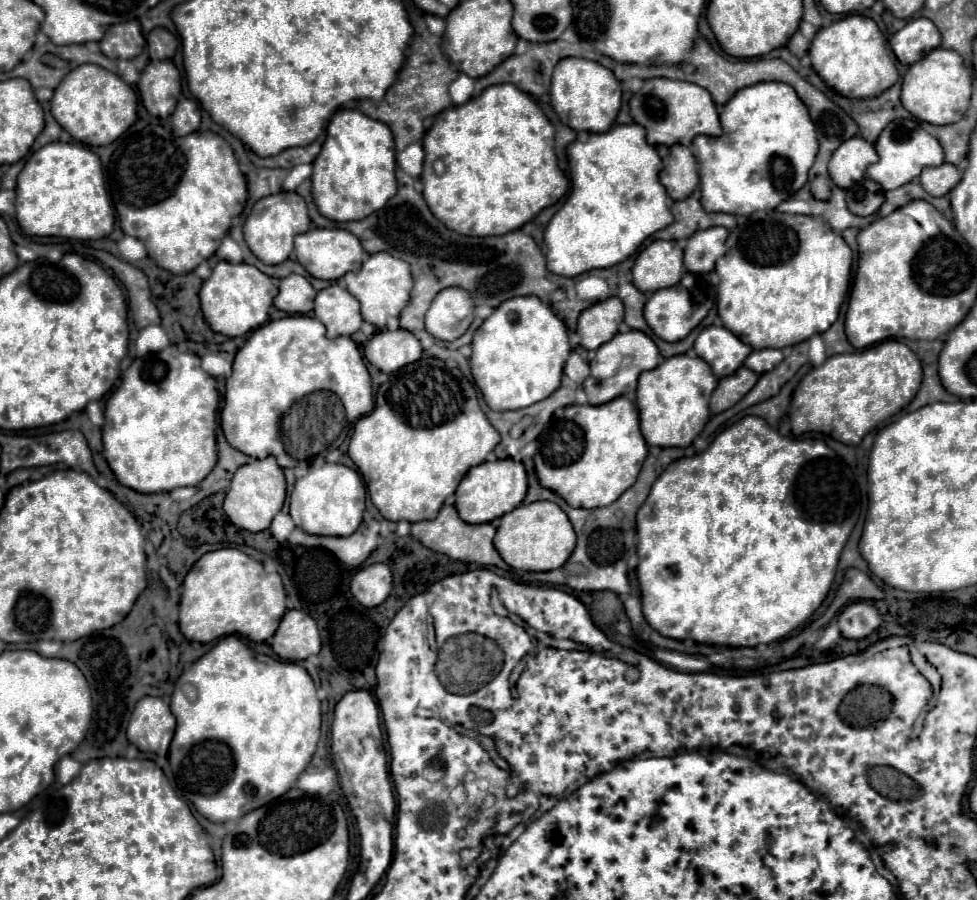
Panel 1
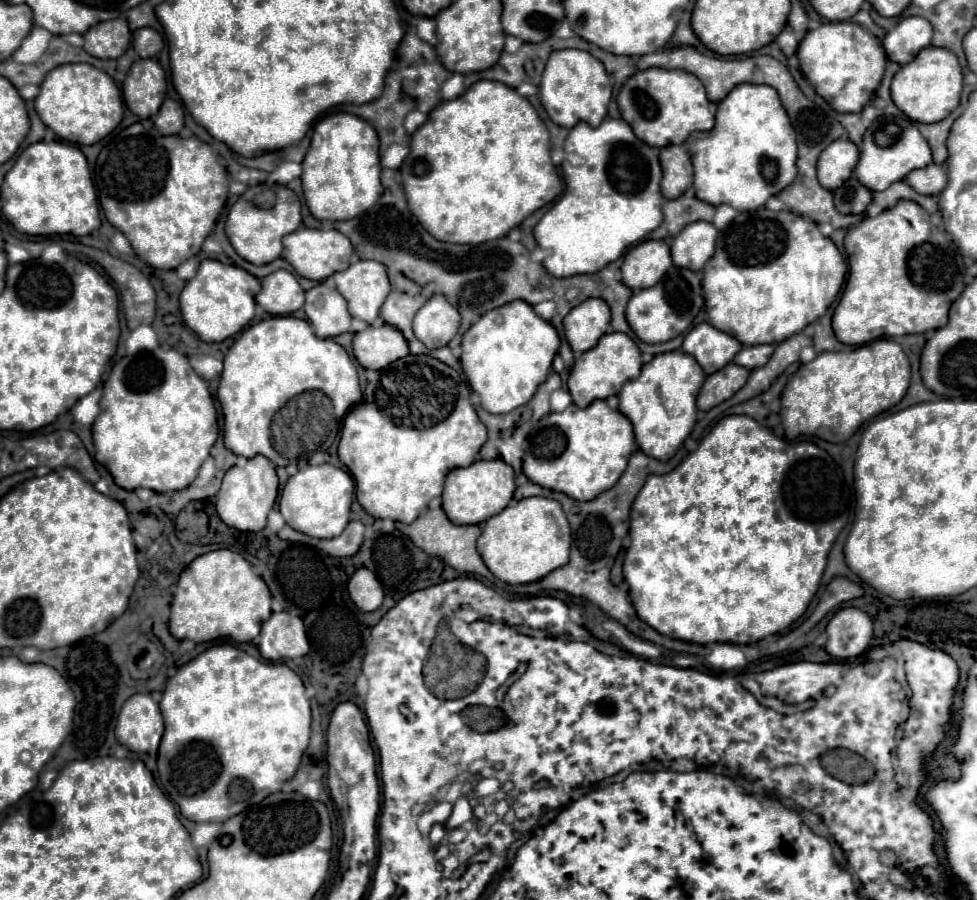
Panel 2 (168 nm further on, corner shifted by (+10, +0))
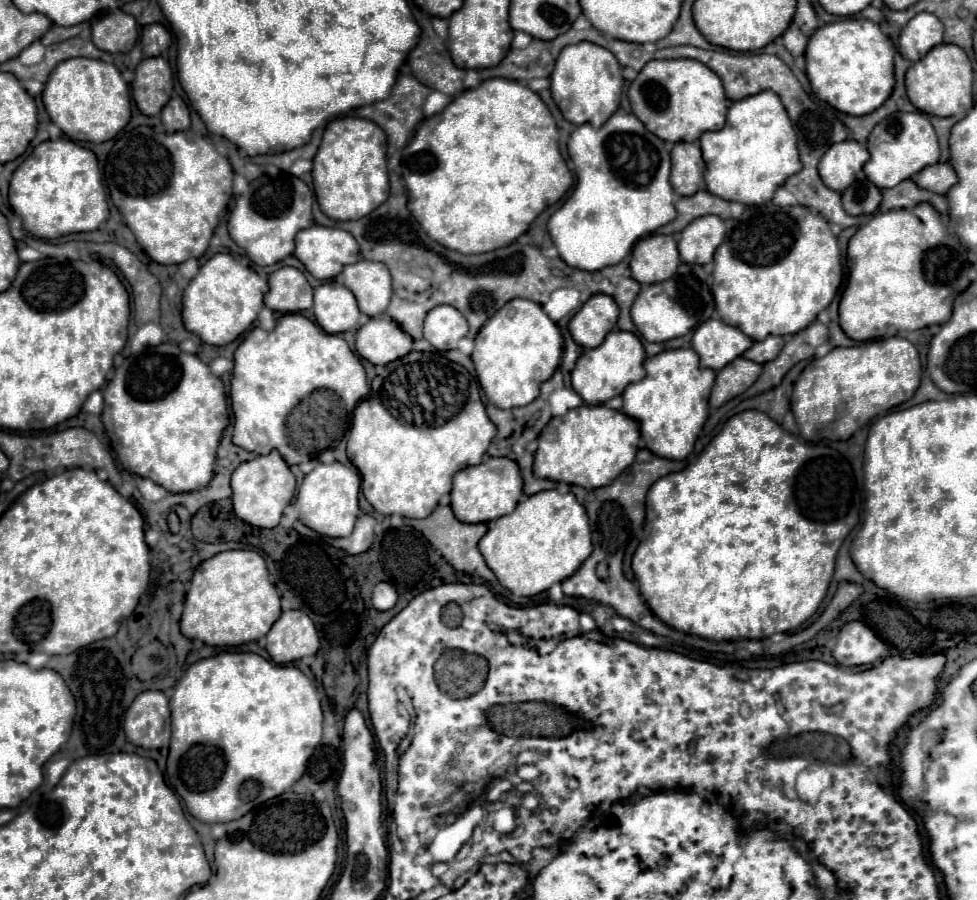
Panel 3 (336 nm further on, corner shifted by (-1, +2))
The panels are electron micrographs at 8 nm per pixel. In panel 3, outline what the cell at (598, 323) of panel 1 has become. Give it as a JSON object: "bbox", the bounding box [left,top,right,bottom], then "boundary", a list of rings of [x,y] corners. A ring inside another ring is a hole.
{"bbox":[568,294,616,348],"boundary":[[[596,294],[572,316],[568,328],[578,346],[596,348],[604,342],[604,336],[614,330],[616,322],[616,302],[606,294]]]}

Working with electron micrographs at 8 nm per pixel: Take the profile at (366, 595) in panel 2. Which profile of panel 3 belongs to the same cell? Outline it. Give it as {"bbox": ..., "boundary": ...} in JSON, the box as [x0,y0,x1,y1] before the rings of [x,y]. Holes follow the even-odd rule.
{"bbox":[372,582,398,610],"boundary":[[[378,582],[372,592],[372,604],[376,610],[390,610],[398,600],[396,590],[388,582]]]}

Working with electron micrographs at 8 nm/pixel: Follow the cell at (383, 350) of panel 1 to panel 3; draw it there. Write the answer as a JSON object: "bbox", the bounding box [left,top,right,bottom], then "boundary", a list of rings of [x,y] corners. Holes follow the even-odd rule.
{"bbox":[356,318,412,366],"boundary":[[[372,318],[358,330],[356,350],[368,362],[386,366],[412,352],[412,338],[392,320]]]}

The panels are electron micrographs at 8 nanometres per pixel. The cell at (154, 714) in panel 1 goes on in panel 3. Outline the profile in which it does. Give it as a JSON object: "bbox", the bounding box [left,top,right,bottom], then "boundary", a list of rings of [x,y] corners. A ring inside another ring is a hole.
{"bbox":[124,690,170,748],"boundary":[[[160,690],[138,694],[126,712],[124,732],[134,746],[166,748],[170,742],[170,708],[165,694]]]}

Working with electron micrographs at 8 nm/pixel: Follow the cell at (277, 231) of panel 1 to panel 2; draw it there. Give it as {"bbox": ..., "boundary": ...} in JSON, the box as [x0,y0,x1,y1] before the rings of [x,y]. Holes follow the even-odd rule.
{"bbox":[225,184,301,266],"boundary":[[[281,184],[249,186],[239,196],[239,200],[229,208],[225,234],[241,258],[245,258],[247,262],[257,264],[257,266],[269,264],[275,258],[279,258],[283,252],[281,238],[301,226],[299,208],[301,208],[301,204],[299,204],[297,194],[293,190],[289,190],[287,186],[281,186]]]}

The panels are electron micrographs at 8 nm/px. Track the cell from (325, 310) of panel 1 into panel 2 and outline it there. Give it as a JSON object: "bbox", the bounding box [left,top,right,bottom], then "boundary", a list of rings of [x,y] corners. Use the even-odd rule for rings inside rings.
{"bbox":[303,284,351,338],"boundary":[[[317,284],[307,290],[303,310],[319,338],[333,338],[349,332],[351,316],[347,312],[347,302],[335,288]]]}

